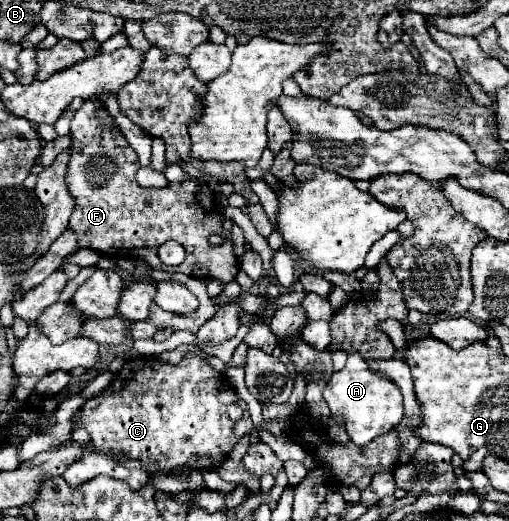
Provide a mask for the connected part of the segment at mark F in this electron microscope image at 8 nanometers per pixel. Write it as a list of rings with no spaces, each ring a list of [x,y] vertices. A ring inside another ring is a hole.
[[[97,93],[93,101],[81,103],[81,107],[75,111],[75,117],[71,121],[71,131],[69,131],[73,143],[71,143],[71,159],[67,163],[67,189],[75,199],[75,209],[69,219],[69,229],[77,233],[77,249],[93,249],[107,257],[129,253],[129,257],[147,261],[149,267],[153,269],[165,269],[169,273],[185,273],[185,269],[191,269],[191,273],[185,273],[185,275],[191,275],[195,279],[205,279],[205,281],[217,279],[221,283],[233,281],[237,275],[237,269],[235,269],[237,257],[233,253],[233,245],[209,243],[211,235],[223,235],[223,227],[221,227],[223,213],[219,209],[217,197],[211,193],[207,185],[199,183],[193,177],[183,177],[181,181],[169,183],[163,189],[143,189],[135,181],[131,181],[131,177],[135,177],[139,169],[137,153],[133,153],[131,145],[127,143],[127,139],[123,137],[121,129],[115,123],[109,123],[109,121],[101,123],[97,119],[97,111],[105,107],[99,95],[101,93]],[[169,239],[175,239],[185,247],[187,257],[179,267],[165,267],[159,263],[157,249]]]

